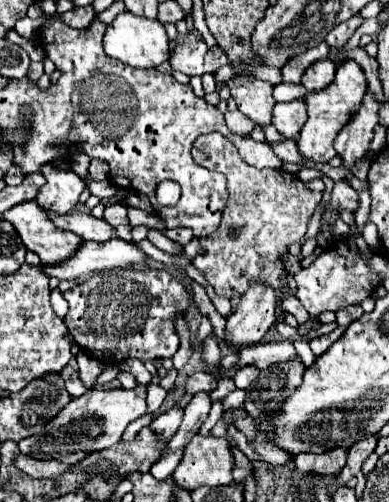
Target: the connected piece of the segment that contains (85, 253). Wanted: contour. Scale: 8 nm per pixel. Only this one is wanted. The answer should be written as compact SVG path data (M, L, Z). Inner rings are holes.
M113 238L107 242L91 242L85 240L83 246L73 254L71 260L59 262L59 266L41 266L43 272L51 278L71 280L71 278L87 278L113 268L131 268L143 264L145 254L137 248L137 244L129 244L121 238Z

